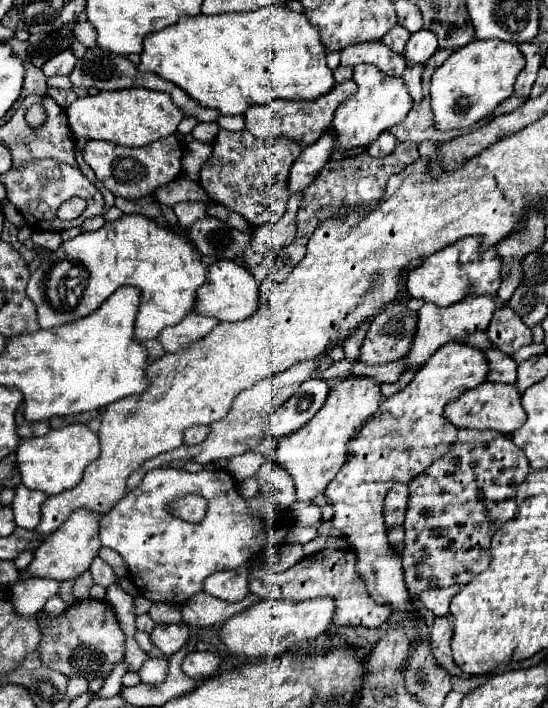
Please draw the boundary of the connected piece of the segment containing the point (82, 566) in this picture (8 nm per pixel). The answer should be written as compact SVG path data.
M74 511L70 519L60 525L50 537L42 541L42 545L34 551L34 559L26 567L26 573L30 577L46 577L46 579L76 579L80 573L84 573L92 559L98 555L98 549L102 547L98 541L98 521L100 515L90 511Z

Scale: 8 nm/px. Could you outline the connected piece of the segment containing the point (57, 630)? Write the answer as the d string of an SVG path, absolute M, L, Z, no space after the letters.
M82 599L54 617L48 617L44 611L40 611L36 613L36 621L42 631L42 639L38 643L40 661L66 677L84 677L86 681L96 677L106 679L124 659L126 635L116 619L112 605L106 601Z

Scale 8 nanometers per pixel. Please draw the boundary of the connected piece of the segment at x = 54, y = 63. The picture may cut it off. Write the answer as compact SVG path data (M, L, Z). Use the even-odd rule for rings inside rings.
M70 49L54 55L52 59L48 59L42 67L44 75L46 77L52 77L52 75L68 75L72 69L74 69L74 63L76 63L76 57L72 55Z

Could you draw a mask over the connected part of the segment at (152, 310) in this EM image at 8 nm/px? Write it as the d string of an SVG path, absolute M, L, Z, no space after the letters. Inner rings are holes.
M122 215L120 219L106 223L98 231L80 233L78 237L64 241L32 273L28 283L28 297L36 303L40 327L50 329L50 327L80 319L90 311L96 311L106 301L106 297L110 297L118 287L134 285L142 291L142 301L140 301L138 319L136 319L136 339L144 341L144 339L158 337L164 327L176 325L196 305L196 291L206 281L206 273L208 273L208 265L202 261L202 255L198 253L188 233L166 229L158 225L154 219L148 219L144 215ZM78 275L88 275L86 287L80 299L78 299Z

